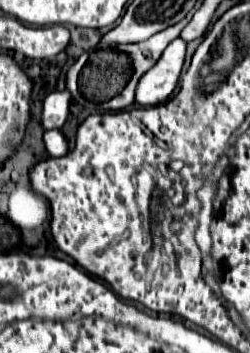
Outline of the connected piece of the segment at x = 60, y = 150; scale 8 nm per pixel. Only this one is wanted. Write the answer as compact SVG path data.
M47 130L43 134L43 142L45 142L45 150L49 156L63 156L67 154L67 140L61 134L61 130Z

